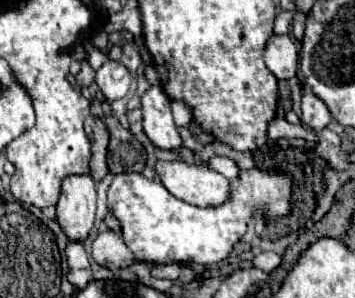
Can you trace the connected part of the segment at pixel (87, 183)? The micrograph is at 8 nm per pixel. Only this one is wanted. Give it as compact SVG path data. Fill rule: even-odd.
M89 172L69 174L57 202L57 222L69 240L85 240L93 228L97 182Z

